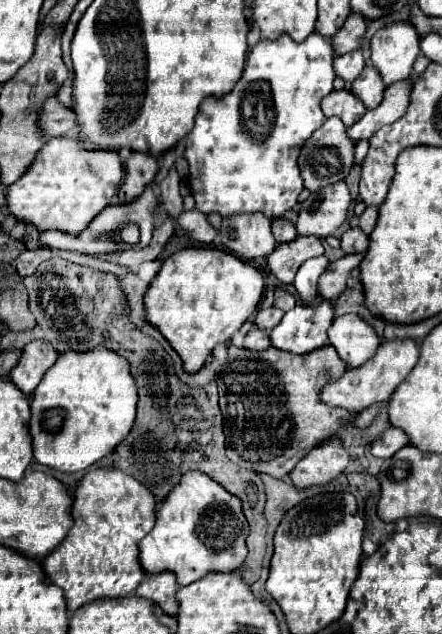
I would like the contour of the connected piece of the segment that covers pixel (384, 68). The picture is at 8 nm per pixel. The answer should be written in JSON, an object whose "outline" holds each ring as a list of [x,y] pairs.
{"outline":[[[394,21],[382,27],[370,43],[374,63],[386,85],[408,79],[412,65],[420,53],[420,35],[408,21]]]}

